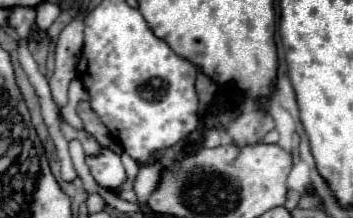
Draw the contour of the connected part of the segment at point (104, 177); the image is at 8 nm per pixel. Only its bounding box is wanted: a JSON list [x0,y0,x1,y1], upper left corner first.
[86,149,126,193]

